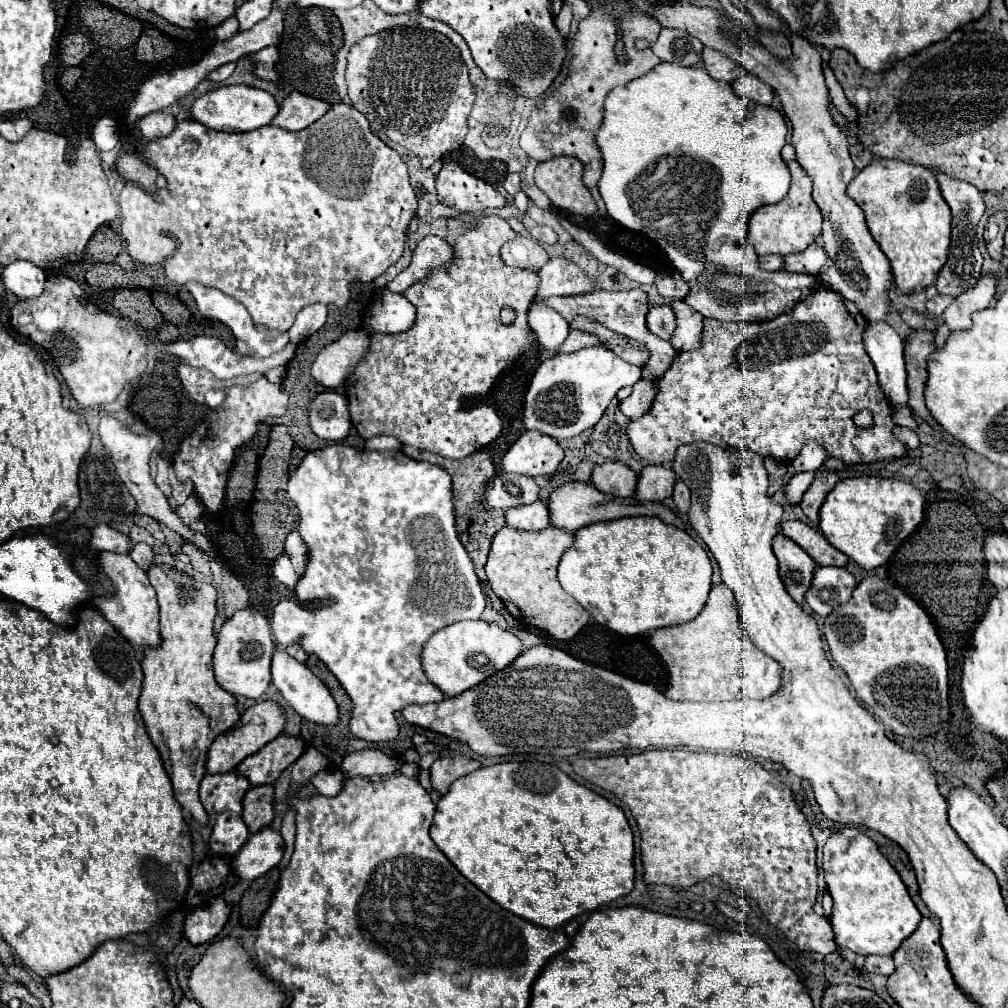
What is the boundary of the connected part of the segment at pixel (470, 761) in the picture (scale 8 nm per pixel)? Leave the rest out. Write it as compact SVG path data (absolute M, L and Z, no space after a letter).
M467 756L465 758L439 758L433 762L429 772L431 772L433 788L439 790L441 794L445 794L455 780L459 780L479 768L481 768L481 762L475 758L467 758Z

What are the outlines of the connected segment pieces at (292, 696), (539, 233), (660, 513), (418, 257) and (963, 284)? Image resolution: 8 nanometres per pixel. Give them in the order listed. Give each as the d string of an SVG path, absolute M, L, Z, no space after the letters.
M277 650L273 656L273 664L271 664L271 674L273 674L273 684L277 686L277 690L283 694L285 702L303 718L309 720L313 724L321 724L321 726L333 726L339 722L339 706L333 700L331 692L327 690L327 686L301 662L297 662L295 658L291 658L287 652Z
M535 226L535 228L531 230L531 236L533 236L535 240L539 240L539 242L545 242L545 244L557 242L557 234L555 234L549 226Z
M567 482L567 484L559 486L557 490L551 492L551 498L549 498L549 506L547 508L549 508L549 522L551 522L551 526L555 526L559 530L565 530L565 532L575 532L577 528L583 528L587 524L601 522L601 520L623 518L623 516L657 516L663 522L675 526L675 528L691 530L689 522L681 520L671 508L667 508L661 502L647 502L647 500L619 498L619 496L603 494L593 484L587 484L587 482Z
M425 236L421 242L417 242L411 264L403 272L399 272L395 280L387 284L387 288L391 292L403 294L411 284L429 278L435 270L443 266L451 266L453 262L455 262L455 250L445 238Z
M937 172L937 180L939 180L939 186L941 186L943 198L947 200L947 204L953 212L953 222L951 222L953 234L951 234L949 258L943 264L941 272L937 274L935 288L937 288L939 294L947 294L947 296L957 298L959 294L975 288L975 284L979 280L979 274L981 274L983 258L981 258L981 252L979 252L975 226L977 226L977 222L979 222L979 218L985 210L985 204L983 204L983 194L975 186L971 186L967 182L961 182L961 180L955 180L955 178L949 178L949 176L943 176L941 172Z

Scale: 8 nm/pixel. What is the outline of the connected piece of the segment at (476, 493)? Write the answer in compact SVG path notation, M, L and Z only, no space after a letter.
M403 446L403 452L407 456L411 456L413 460L425 460L425 462L431 462L431 464L439 464L441 468L447 468L447 472L451 472L453 484L455 484L455 512L457 512L459 536L461 536L463 546L467 548L467 552L469 552L469 556L471 556L471 560L475 564L475 572L477 572L477 576L481 580L483 592L487 594L487 584L485 584L487 582L487 578L485 578L487 554L489 554L491 540L493 540L495 532L499 532L505 526L503 512L489 508L487 502L485 502L485 488L495 476L495 466L493 466L493 460L491 460L489 452L487 450L479 450L479 452L473 452L471 456L465 456L461 460L441 458L441 456L435 456L431 452L421 452L421 450L409 448L409 446Z

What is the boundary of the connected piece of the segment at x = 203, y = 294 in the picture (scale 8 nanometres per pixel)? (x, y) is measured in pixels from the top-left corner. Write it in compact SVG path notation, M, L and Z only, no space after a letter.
M195 280L187 282L185 284L187 290L193 294L195 302L197 302L197 308L203 316L209 316L213 320L219 320L223 322L225 326L231 328L231 332L235 334L235 340L237 340L237 346L235 350L239 354L247 354L247 356L261 356L261 358L267 358L275 352L281 352L287 344L289 344L289 336L287 332L277 332L277 330L255 330L255 324L247 312L247 308L243 304L239 304L233 296L227 296L223 294L221 290L215 290L211 286L203 286L203 284L197 284Z

